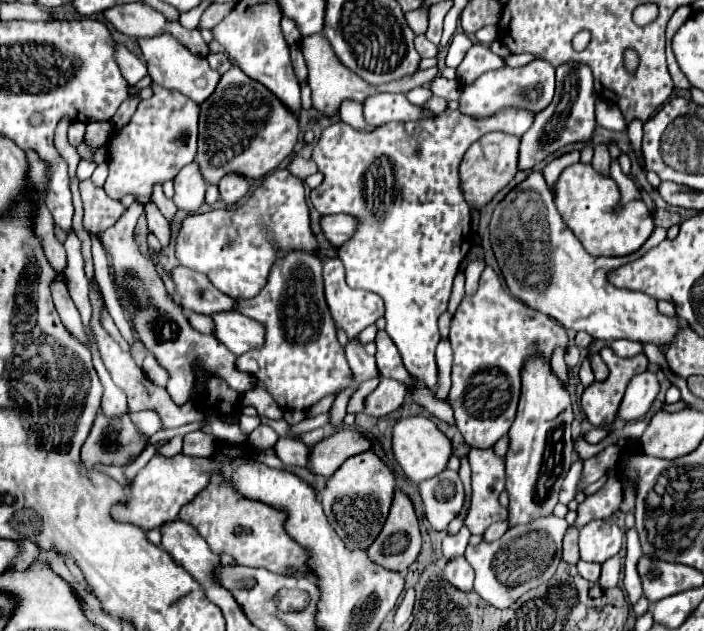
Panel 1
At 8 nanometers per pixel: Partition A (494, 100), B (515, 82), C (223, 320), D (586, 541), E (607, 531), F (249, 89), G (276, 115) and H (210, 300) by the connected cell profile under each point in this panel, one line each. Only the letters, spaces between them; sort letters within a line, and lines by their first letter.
A B
C
D E
F G
H

